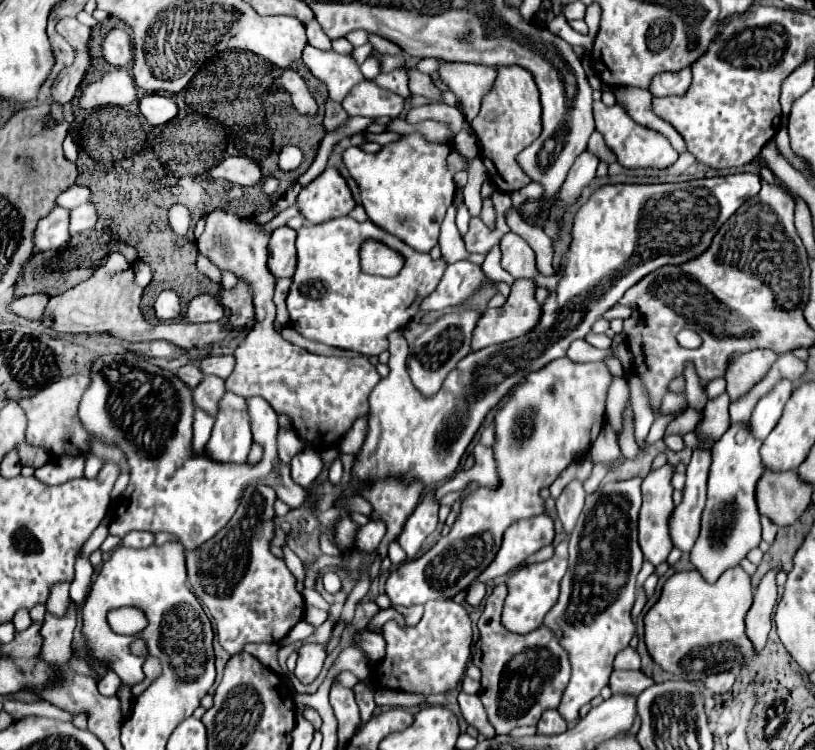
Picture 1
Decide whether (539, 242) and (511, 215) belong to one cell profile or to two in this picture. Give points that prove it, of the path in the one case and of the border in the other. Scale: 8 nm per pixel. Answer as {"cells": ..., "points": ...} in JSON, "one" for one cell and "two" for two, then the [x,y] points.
{"cells":"one","points":[[523,230]]}

